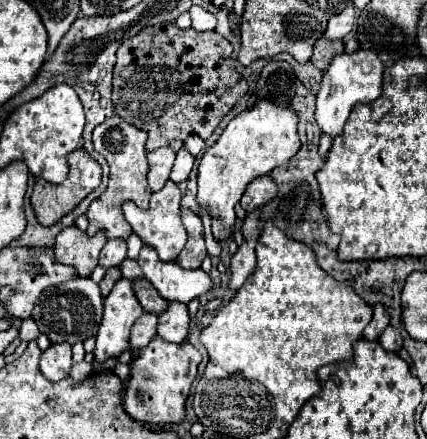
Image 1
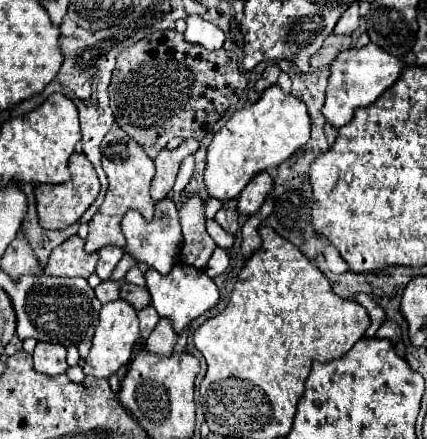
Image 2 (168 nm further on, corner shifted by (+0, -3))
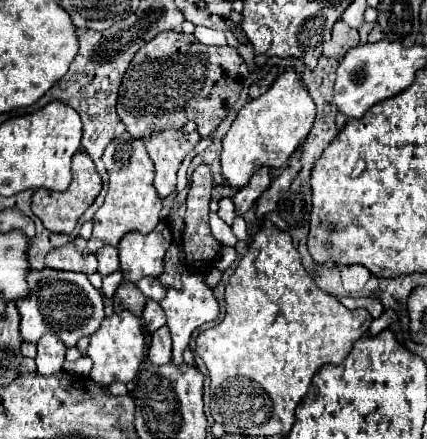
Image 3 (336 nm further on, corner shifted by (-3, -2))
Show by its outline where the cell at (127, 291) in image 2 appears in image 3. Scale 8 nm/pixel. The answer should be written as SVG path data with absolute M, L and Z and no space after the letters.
M125 280L117 288L117 294L113 296L113 300L115 300L117 308L133 310L133 314L137 314L137 316L141 316L141 312L145 308L145 302L147 302L147 298L141 294L141 290L133 282L129 282L129 280Z

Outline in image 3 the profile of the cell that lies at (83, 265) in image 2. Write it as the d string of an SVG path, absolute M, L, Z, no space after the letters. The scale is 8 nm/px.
M75 238L73 242L53 248L47 258L45 264L49 268L55 270L71 270L71 272L85 272L85 274L93 274L97 272L97 256L95 254L83 254L85 250L85 240L83 238Z

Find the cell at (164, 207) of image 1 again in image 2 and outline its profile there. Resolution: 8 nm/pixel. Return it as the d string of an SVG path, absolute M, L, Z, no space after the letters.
M162 199L156 203L156 213L152 221L144 221L138 211L128 211L122 219L122 233L126 237L126 247L124 251L132 255L138 263L146 263L148 267L156 269L160 275L168 275L170 269L178 263L180 259L180 247L182 247L182 231L180 231L180 221L178 221L178 211L172 199Z

